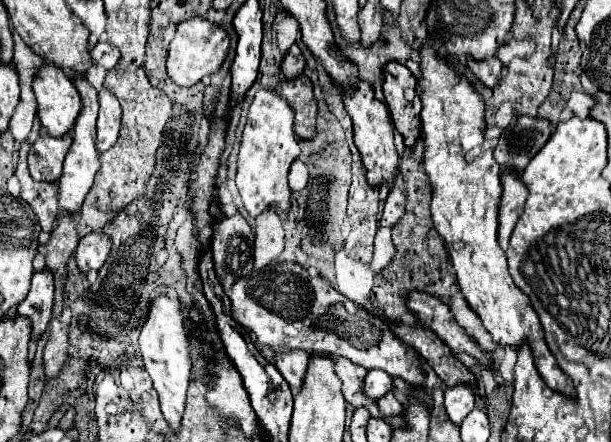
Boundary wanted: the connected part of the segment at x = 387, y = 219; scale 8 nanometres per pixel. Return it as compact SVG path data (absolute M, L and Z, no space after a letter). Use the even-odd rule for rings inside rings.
M394 187L384 203L384 211L382 211L382 219L380 219L380 225L382 227L394 227L400 217L404 215L404 205L406 205L406 197L404 197L404 191L400 187Z

